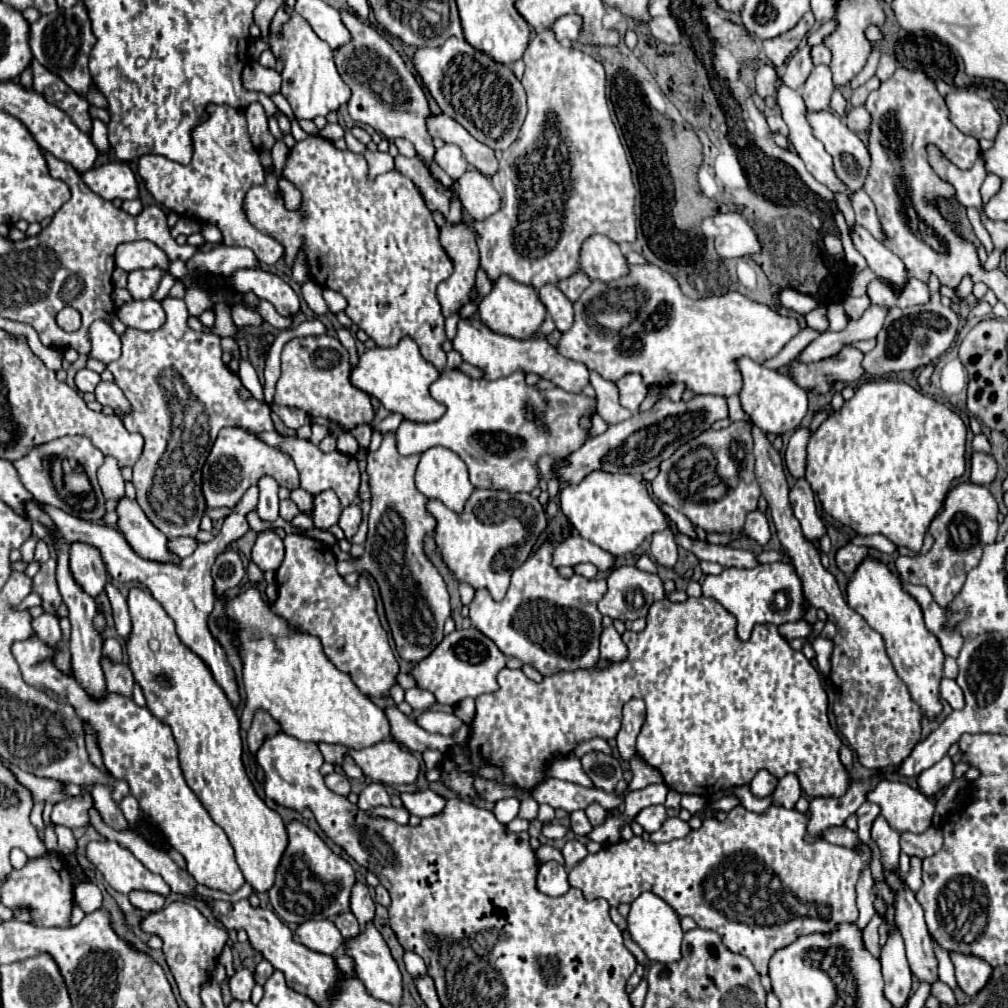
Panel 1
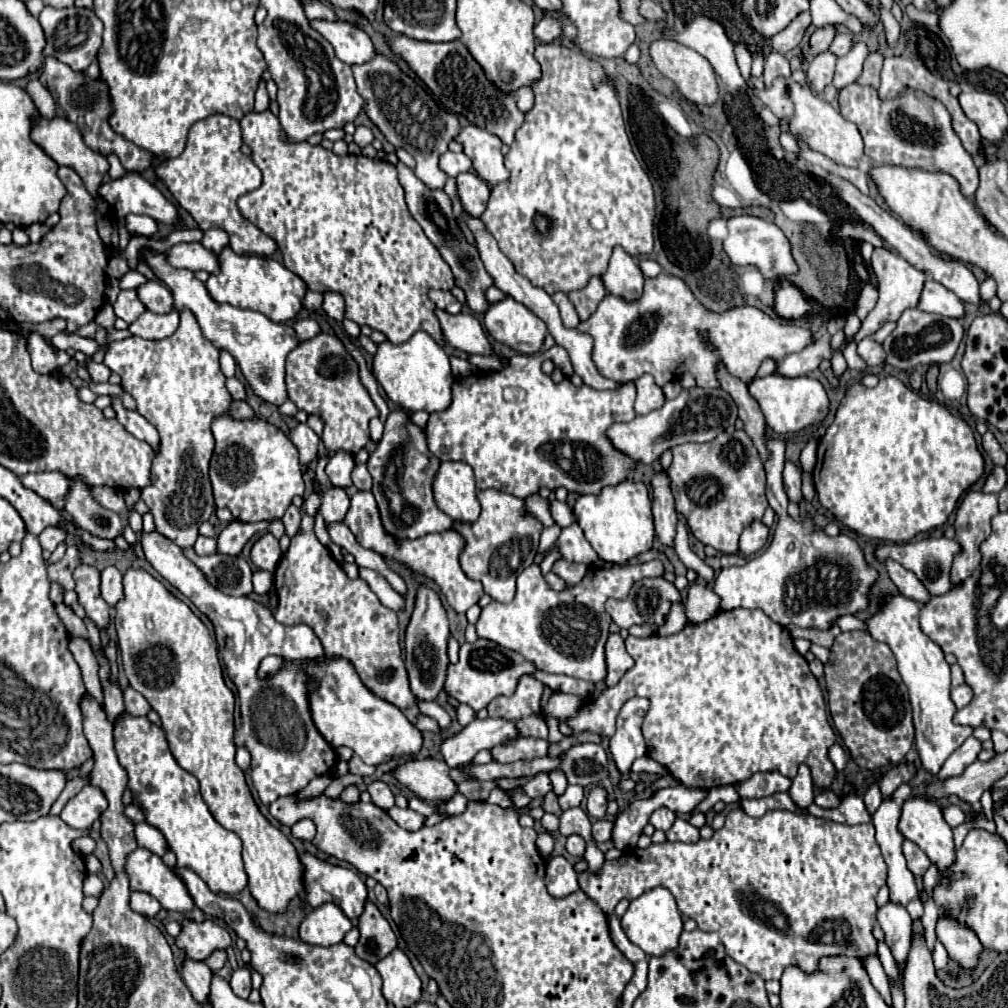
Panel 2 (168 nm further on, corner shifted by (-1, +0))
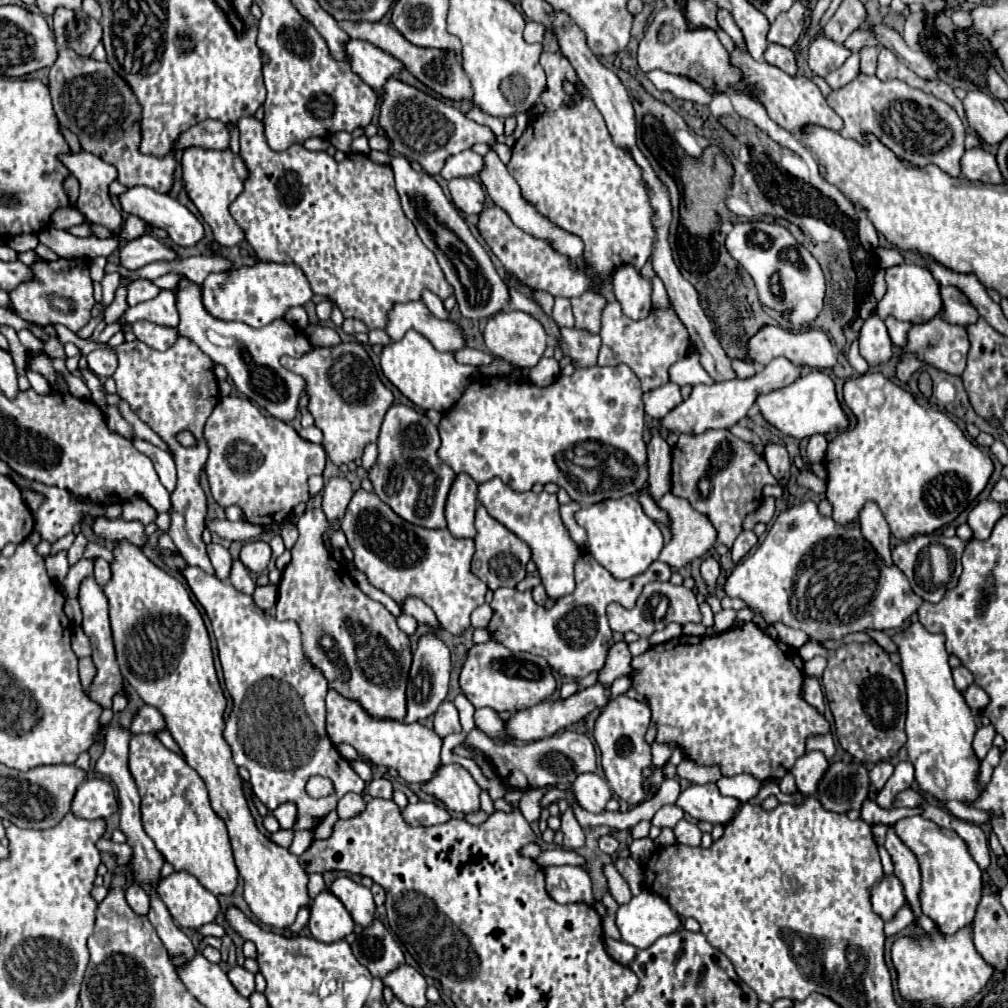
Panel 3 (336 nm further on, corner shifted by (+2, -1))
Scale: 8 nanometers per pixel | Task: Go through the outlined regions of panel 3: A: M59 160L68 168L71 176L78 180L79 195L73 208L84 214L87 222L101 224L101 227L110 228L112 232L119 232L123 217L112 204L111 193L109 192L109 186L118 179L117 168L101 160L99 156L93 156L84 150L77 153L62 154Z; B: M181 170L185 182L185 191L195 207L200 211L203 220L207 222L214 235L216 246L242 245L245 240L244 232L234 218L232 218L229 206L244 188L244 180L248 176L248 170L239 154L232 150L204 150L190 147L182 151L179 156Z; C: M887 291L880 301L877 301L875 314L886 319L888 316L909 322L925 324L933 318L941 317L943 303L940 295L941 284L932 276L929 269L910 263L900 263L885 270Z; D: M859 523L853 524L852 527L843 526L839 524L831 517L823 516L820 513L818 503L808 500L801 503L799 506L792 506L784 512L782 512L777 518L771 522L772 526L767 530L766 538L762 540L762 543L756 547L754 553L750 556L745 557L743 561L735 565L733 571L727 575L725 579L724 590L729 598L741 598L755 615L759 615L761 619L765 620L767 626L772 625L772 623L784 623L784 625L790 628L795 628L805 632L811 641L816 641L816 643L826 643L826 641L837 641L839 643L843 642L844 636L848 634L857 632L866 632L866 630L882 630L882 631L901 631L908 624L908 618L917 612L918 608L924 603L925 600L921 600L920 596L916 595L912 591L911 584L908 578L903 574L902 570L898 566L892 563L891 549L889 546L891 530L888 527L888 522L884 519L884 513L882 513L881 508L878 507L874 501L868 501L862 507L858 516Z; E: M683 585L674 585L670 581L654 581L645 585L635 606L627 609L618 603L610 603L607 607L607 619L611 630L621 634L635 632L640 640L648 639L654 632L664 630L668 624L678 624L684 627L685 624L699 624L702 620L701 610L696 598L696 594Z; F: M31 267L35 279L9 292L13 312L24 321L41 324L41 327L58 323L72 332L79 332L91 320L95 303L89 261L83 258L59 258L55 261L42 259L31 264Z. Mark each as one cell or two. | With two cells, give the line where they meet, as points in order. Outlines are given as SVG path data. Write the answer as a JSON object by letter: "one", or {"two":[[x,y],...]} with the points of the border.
{"A":"one","B":"one","C":"one","D":{"two":[[859,522],[863,537],[885,563],[892,564]]},"E":"one","F":"one"}

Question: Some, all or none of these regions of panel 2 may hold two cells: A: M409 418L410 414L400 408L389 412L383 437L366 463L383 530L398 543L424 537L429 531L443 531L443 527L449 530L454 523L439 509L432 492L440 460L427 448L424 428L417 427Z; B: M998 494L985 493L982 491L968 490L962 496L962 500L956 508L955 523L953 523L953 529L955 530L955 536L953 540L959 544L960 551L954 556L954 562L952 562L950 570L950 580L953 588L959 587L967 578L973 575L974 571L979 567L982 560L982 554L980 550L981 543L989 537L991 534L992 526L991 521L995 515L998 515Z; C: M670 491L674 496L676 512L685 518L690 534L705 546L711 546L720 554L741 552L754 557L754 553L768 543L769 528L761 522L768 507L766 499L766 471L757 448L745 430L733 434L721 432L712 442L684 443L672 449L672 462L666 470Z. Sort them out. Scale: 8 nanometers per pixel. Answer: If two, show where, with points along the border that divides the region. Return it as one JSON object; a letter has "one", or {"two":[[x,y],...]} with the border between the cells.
{"A":"one","B":"one","C":{"two":[[760,520],[754,519],[742,531],[738,540],[738,549],[740,551]]}}

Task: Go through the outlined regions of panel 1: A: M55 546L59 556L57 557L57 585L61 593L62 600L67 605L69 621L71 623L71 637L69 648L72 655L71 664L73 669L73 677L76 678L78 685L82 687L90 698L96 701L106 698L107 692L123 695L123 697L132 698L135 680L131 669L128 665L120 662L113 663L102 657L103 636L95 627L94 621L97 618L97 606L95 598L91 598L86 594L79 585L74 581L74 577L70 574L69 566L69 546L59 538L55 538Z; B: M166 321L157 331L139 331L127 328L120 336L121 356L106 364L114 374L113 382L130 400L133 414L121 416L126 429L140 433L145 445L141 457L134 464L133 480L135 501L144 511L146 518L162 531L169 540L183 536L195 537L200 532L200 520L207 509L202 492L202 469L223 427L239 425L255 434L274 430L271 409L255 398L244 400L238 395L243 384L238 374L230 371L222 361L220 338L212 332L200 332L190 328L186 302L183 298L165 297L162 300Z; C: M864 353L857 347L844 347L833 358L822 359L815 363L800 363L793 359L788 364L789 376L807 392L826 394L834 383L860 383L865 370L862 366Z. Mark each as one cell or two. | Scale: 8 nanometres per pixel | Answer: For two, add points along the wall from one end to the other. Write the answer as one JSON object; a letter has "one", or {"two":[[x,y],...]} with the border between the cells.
{"A":{"two":[[103,658],[100,664],[104,672],[107,691]]},"B":"one","C":"one"}

